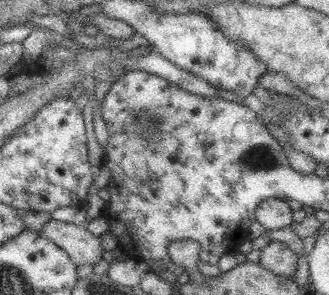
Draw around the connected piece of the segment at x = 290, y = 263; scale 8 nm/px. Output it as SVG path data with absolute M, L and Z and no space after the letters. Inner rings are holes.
M270 241L261 251L259 264L269 272L284 277L297 272L299 256L286 243Z

